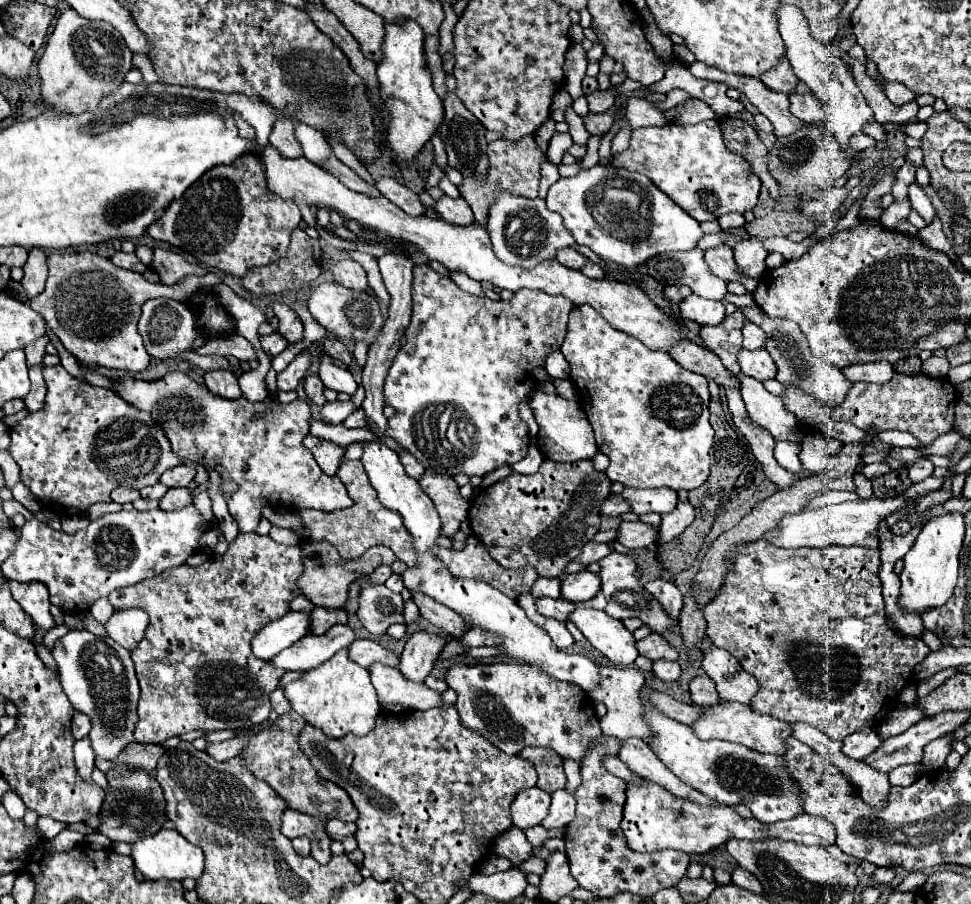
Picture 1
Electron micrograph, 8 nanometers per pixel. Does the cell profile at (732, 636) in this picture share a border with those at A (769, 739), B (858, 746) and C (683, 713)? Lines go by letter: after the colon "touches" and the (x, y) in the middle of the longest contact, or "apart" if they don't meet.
A: touches (768, 715)
B: touches (859, 730)
C: apart

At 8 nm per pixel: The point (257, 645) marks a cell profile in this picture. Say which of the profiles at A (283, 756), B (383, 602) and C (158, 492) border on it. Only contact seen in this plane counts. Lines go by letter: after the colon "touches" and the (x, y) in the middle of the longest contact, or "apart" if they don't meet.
A: apart
B: apart
C: apart

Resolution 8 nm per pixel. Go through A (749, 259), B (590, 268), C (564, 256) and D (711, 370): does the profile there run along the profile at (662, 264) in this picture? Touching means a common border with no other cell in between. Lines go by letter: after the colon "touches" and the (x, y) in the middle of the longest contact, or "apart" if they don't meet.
A: apart
B: apart
C: apart
D: apart

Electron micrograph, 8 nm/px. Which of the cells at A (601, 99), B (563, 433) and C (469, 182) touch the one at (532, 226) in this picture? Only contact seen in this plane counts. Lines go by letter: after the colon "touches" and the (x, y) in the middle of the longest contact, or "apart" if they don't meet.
A: apart
B: apart
C: touches (506, 190)

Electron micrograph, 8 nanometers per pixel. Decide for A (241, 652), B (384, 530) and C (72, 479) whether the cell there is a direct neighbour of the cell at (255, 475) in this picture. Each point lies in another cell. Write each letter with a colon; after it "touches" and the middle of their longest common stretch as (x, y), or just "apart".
A: touches (247, 533)
B: touches (335, 509)
C: touches (153, 418)

